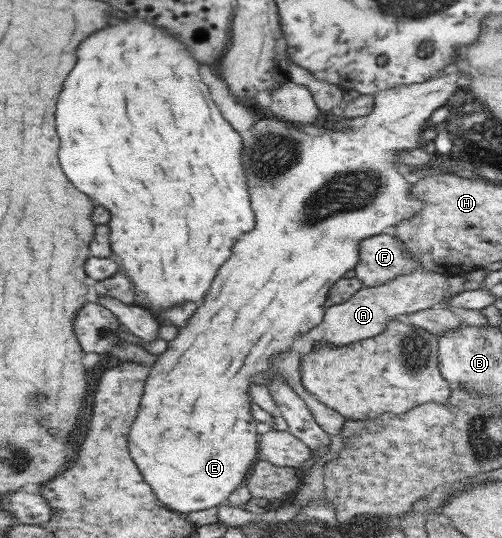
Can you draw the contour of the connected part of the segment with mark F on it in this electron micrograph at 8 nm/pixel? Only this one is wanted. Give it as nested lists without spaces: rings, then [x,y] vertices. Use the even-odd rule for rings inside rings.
[[[382,233],[362,239],[357,248],[360,254],[354,276],[364,287],[384,284],[397,276],[420,270],[420,264],[394,236]]]

